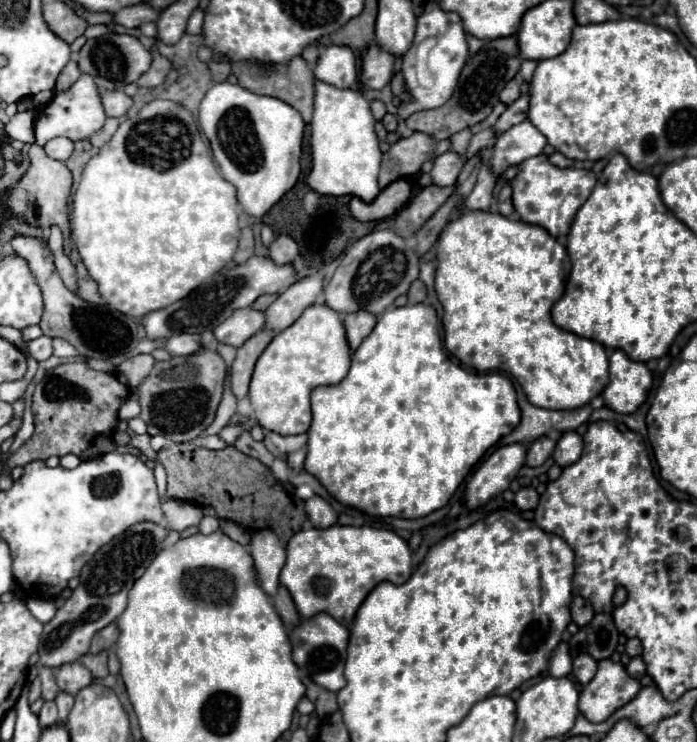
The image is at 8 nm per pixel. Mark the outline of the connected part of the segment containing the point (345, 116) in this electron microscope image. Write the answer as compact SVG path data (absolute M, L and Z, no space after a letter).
M315 81L315 113L311 121L311 155L313 167L307 185L321 195L353 195L373 201L379 193L377 173L381 167L381 149L375 133L375 119L369 101L361 91L337 89Z

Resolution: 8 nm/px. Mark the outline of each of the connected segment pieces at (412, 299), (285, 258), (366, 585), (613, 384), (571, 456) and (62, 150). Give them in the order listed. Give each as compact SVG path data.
M417 279L417 281L411 285L407 297L409 297L409 303L421 303L421 301L425 301L425 285Z
M279 235L273 241L273 245L269 249L269 255L275 261L275 265L293 265L295 259L299 257L299 247L291 237Z
M333 525L329 529L299 531L289 539L287 563L279 583L289 589L301 619L325 613L327 609L337 621L351 625L359 605L375 585L381 581L401 585L411 577L411 571L409 545L393 531Z
M613 351L609 357L609 385L601 397L605 405L617 413L637 411L653 385L653 375L645 363L629 359L623 351Z
M567 431L557 441L557 447L553 451L553 459L559 467L573 465L573 461L577 461L577 457L581 457L581 449L583 449L581 435L575 431Z
M57 137L57 139L49 141L49 145L45 145L45 151L49 157L65 163L73 153L73 141L69 141L65 137Z

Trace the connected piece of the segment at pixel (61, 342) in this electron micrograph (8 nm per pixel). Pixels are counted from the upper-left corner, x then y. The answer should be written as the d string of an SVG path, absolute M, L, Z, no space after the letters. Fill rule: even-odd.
M53 339L53 355L57 357L79 357L79 351L65 339Z

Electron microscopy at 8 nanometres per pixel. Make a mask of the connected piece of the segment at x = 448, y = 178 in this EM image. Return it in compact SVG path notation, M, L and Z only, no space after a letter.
M447 151L447 153L439 155L439 157L435 157L433 171L431 171L433 183L439 185L439 187L455 185L463 165L465 165L465 159L459 153L455 153L455 151Z

